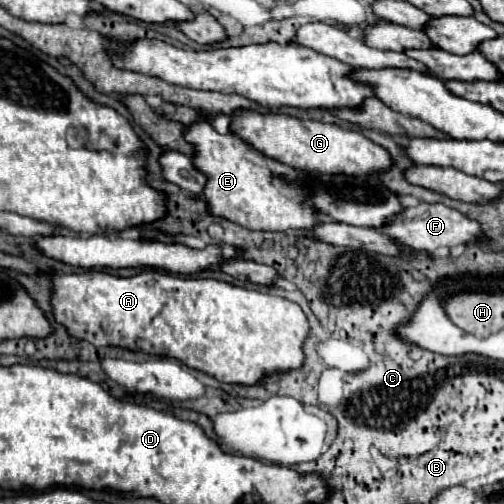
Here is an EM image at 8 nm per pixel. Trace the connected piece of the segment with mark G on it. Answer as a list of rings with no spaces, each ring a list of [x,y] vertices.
[[[237,109],[231,115],[231,133],[259,149],[263,155],[283,161],[295,169],[307,169],[311,173],[347,173],[347,175],[371,175],[391,165],[389,153],[363,137],[357,131],[341,129],[333,123],[319,123],[313,119],[297,119],[283,113],[259,113],[253,109]]]

